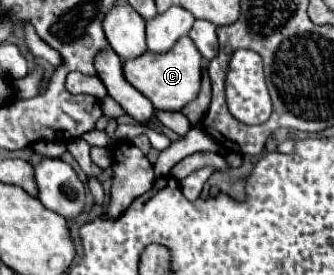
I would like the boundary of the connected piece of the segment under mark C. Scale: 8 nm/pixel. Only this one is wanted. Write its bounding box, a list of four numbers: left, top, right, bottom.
[124,37,202,111]

